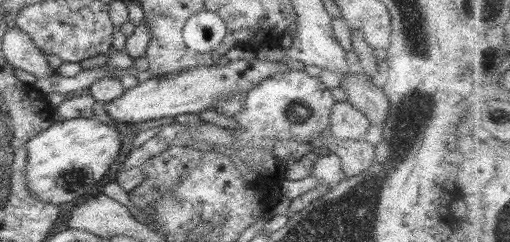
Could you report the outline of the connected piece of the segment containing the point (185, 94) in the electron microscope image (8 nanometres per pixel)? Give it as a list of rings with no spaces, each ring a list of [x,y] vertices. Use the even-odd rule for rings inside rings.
[[[255,57],[249,60],[221,61],[209,67],[197,64],[183,71],[155,76],[139,82],[134,87],[123,89],[115,99],[103,104],[103,111],[112,121],[126,125],[147,121],[147,119],[173,118],[181,113],[199,114],[202,110],[208,109],[211,102],[219,98],[226,98],[231,92],[244,91],[247,93],[261,79],[273,74],[288,72],[289,70],[280,62],[283,60],[267,62],[267,60],[258,60]]]

